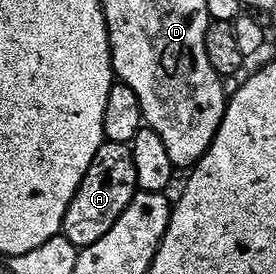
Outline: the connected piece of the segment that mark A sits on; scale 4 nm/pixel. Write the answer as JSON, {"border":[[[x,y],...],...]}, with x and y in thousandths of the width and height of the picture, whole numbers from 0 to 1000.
{"border":[[[373,515],[351,555],[337,555],[337,584],[322,584],[322,613],[308,613],[308,642],[293,642],[272,712],[236,759],[221,850],[279,905],[337,891],[337,876],[366,876],[366,861],[380,861],[380,847],[409,832],[424,788],[453,774],[493,701],[496,613],[482,613],[471,529],[453,518]]]}

